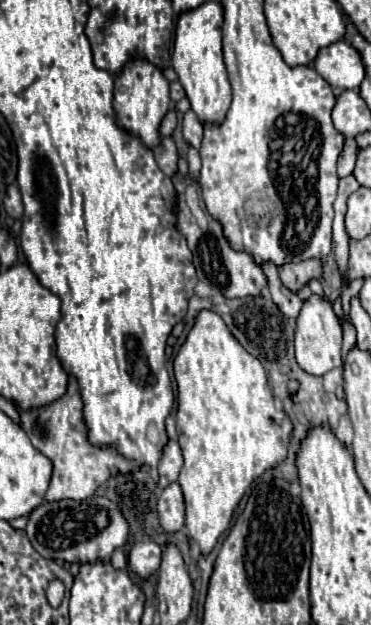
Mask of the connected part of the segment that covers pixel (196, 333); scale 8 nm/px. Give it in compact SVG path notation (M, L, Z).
M212 310L198 312L186 342L174 358L174 378L178 386L176 432L184 454L178 484L182 486L186 500L186 526L188 534L198 542L202 554L208 554L218 536L228 530L232 514L250 484L260 478L266 468L272 468L286 458L292 424L290 418L274 406L274 396L262 362L244 350L226 322Z

